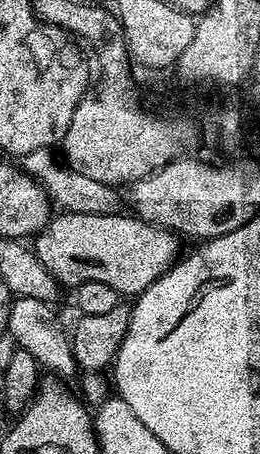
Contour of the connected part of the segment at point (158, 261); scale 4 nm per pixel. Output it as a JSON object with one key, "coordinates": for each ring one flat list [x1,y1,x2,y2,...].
{"coordinates":[[118,212,110,214,60,213,52,217,47,227,40,230,34,239,35,255,41,260,41,264,45,264,45,268,55,277,60,287,74,288,80,286,85,280,101,280,101,284,109,284,109,288,113,288,121,296,127,296,127,294,138,296,175,265,181,254,179,251,181,238,174,230,166,230,164,226,155,226,138,216,130,217,126,218]]}

